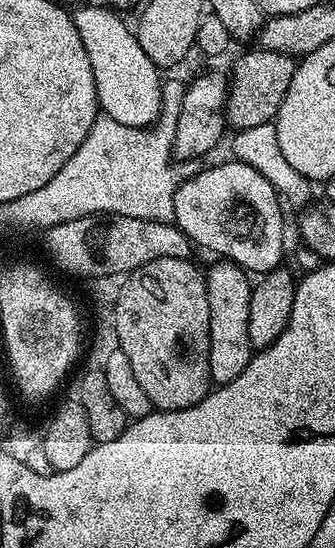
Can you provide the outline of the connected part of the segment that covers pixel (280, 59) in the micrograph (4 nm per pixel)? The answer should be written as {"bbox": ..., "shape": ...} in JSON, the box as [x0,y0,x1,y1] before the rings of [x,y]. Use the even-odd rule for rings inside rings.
{"bbox":[224,47,297,130],"shape":[[[253,47],[253,52],[244,52],[232,64],[228,101],[224,103],[224,115],[233,129],[239,130],[262,123],[271,124],[276,119],[278,110],[290,88],[290,78],[294,78],[297,57],[278,54],[274,50]]]}

